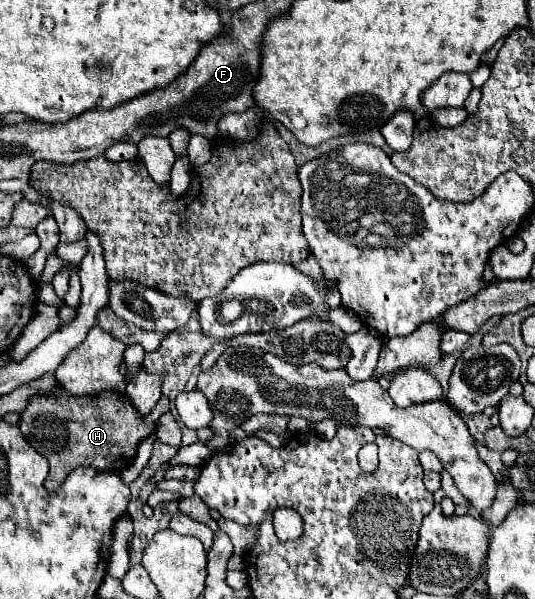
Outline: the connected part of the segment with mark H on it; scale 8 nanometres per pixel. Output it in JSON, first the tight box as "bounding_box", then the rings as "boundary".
{"bounding_box":[19,384,169,490],"boundary":[[[59,384],[51,394],[29,400],[25,412],[21,412],[19,430],[23,438],[37,448],[49,460],[49,476],[45,480],[47,490],[57,490],[69,472],[77,466],[91,466],[107,472],[121,472],[137,454],[137,444],[155,432],[157,420],[169,410],[169,398],[163,396],[157,406],[147,414],[137,414],[137,408],[129,402],[127,394],[101,392],[97,396],[73,396]]]}

